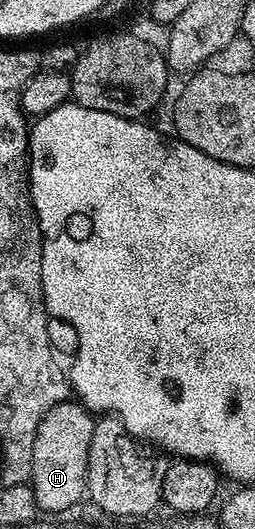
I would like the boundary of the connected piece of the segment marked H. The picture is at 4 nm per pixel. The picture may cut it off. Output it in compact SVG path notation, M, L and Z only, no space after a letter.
M79 401L56 403L47 417L39 421L39 429L35 432L31 486L42 512L69 511L80 501L81 495L83 499L86 494L85 478L94 422L94 412L87 410Z

